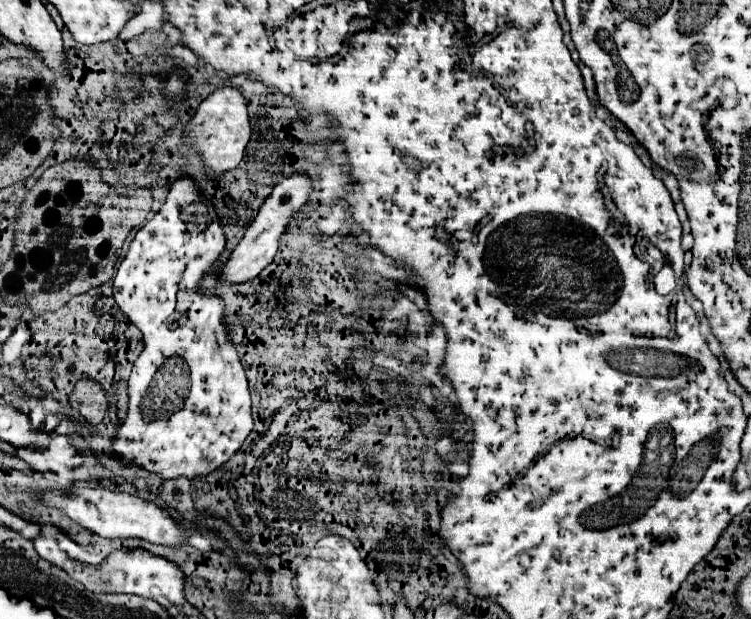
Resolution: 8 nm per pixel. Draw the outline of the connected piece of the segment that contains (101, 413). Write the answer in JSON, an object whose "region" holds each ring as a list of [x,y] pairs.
{"region":[[[79,381],[75,391],[69,395],[71,407],[75,407],[87,423],[99,425],[107,413],[107,397],[95,381]]]}

